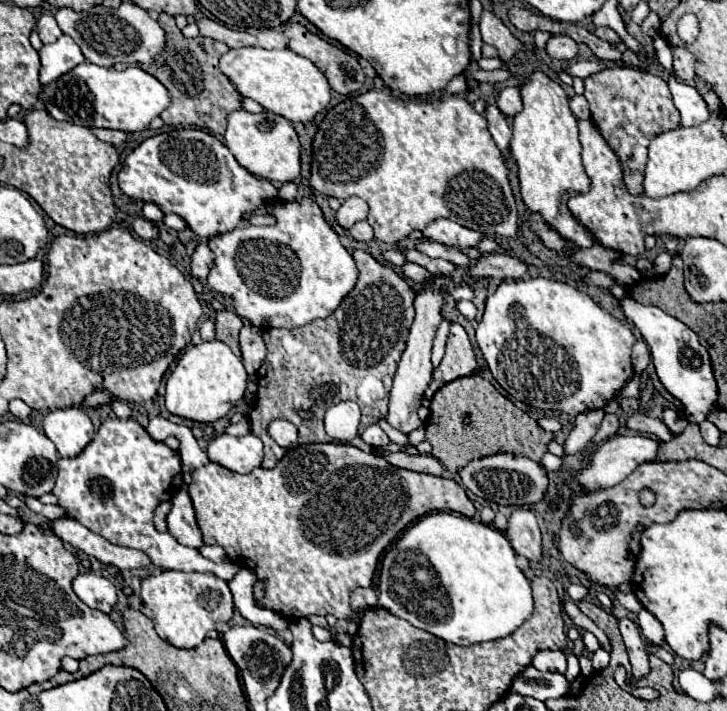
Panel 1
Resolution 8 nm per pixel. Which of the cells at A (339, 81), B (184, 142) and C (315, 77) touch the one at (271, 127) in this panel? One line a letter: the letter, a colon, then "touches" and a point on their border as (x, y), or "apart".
A: apart
B: touches (241, 164)
C: touches (278, 114)

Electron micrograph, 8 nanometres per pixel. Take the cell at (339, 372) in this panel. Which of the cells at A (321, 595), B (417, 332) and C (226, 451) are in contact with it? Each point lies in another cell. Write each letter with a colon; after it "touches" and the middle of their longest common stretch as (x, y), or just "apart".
A: touches (275, 464)
B: touches (398, 363)
C: touches (262, 444)

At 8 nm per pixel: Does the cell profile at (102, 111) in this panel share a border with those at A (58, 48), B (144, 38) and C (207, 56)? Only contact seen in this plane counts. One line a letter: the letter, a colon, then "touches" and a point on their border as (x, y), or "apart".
A: touches (63, 74)
B: touches (99, 64)
C: touches (161, 83)

